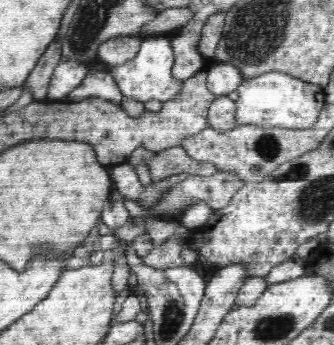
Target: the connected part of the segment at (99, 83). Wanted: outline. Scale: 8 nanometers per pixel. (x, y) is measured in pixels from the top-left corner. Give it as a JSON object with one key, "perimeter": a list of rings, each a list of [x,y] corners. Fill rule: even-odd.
{"perimeter":[[[91,70],[82,86],[70,92],[65,100],[73,103],[86,100],[86,98],[102,98],[121,104],[125,97],[122,95],[116,80],[110,74]]]}

